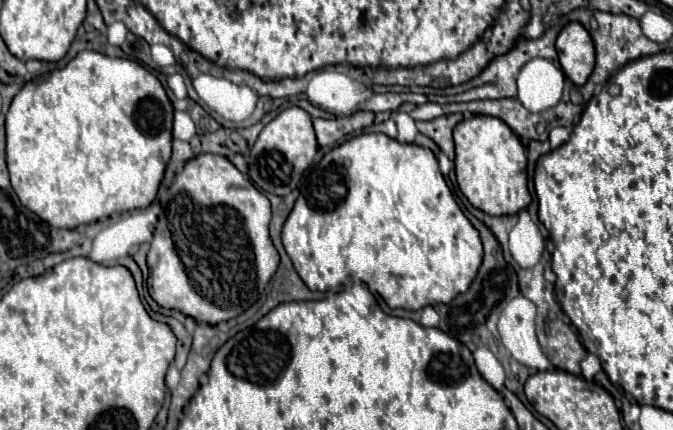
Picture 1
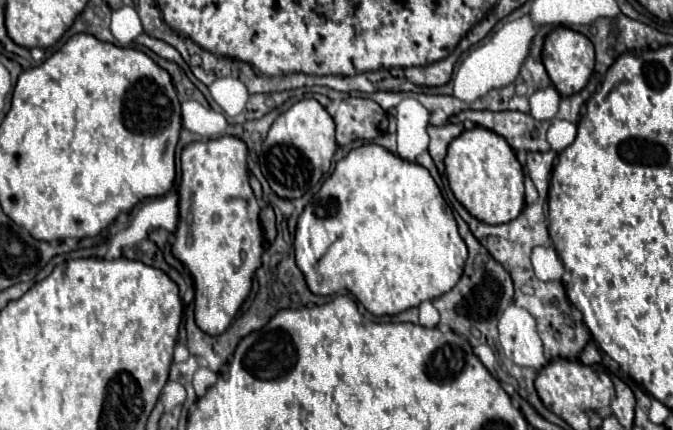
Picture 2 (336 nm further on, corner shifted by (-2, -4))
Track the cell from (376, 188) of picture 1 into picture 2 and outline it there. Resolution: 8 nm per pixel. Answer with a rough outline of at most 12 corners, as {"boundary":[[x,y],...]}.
{"boundary":[[380,145],[298,219],[314,295],[376,317],[448,293],[468,257],[428,169]]}

